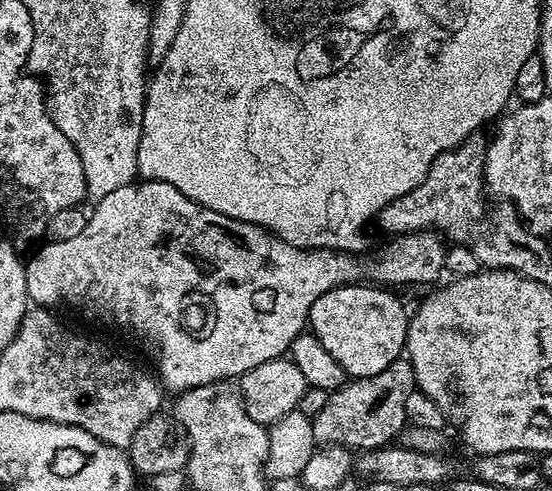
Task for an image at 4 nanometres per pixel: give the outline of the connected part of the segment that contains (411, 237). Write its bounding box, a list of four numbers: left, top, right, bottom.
[25,179,447,394]

